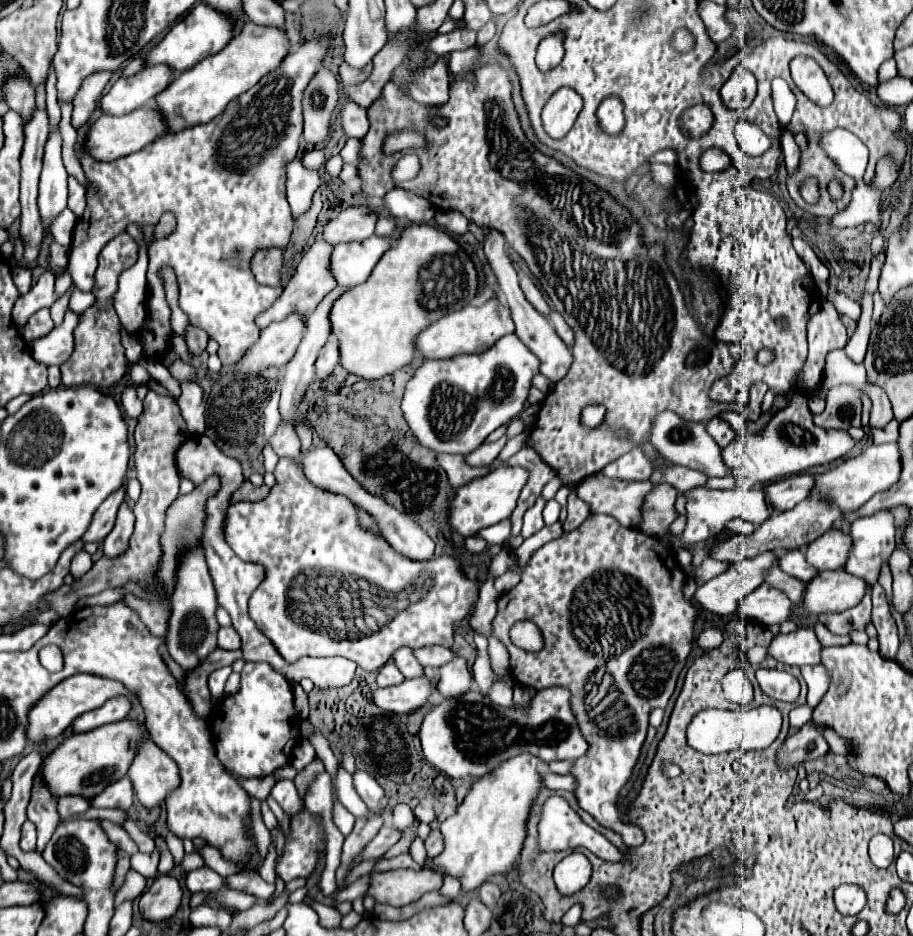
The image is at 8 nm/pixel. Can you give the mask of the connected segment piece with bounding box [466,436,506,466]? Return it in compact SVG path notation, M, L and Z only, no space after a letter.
M504 436L498 442L484 442L476 452L466 456L466 462L470 466L490 466L496 460L496 456L500 454L500 450L504 448L504 444L506 444Z

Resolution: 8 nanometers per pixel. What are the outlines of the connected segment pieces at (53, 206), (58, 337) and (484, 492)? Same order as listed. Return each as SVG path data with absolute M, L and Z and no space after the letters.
M58 126L50 130L44 146L44 168L40 176L38 208L44 220L44 230L48 232L50 222L66 208L68 198L68 174L62 164L62 136Z
M70 308L64 314L64 322L62 326L54 328L52 334L38 338L34 342L30 342L30 354L34 360L46 364L46 366L60 366L62 362L66 362L74 350L74 340L72 340L72 332L80 322L80 314L72 312Z
M500 464L484 478L476 478L476 480L460 486L448 506L450 528L454 532L458 532L460 536L468 538L468 536L474 536L478 530L498 524L500 520L508 518L512 514L512 510L516 508L518 494L522 490L522 486L526 484L526 480L528 480L528 472L524 468L510 468L508 464Z

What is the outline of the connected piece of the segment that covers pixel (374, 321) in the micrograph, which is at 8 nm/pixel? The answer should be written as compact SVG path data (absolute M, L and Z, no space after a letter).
M428 224L404 228L370 278L346 290L330 308L330 326L340 342L342 368L376 380L410 364L416 354L414 336L444 314L468 306L476 290L478 274L472 260L444 230Z

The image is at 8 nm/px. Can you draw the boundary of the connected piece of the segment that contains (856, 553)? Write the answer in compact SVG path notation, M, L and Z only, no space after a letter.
M888 510L856 518L850 528L852 548L844 570L852 576L874 584L884 560L890 558L896 544L894 516Z

